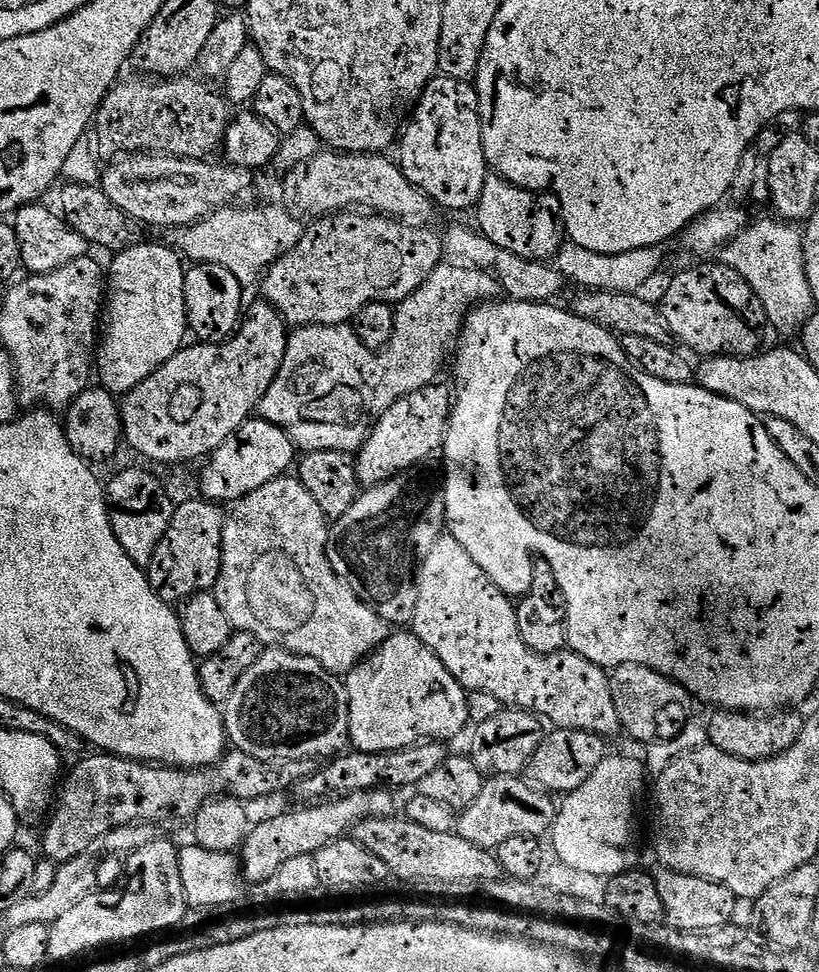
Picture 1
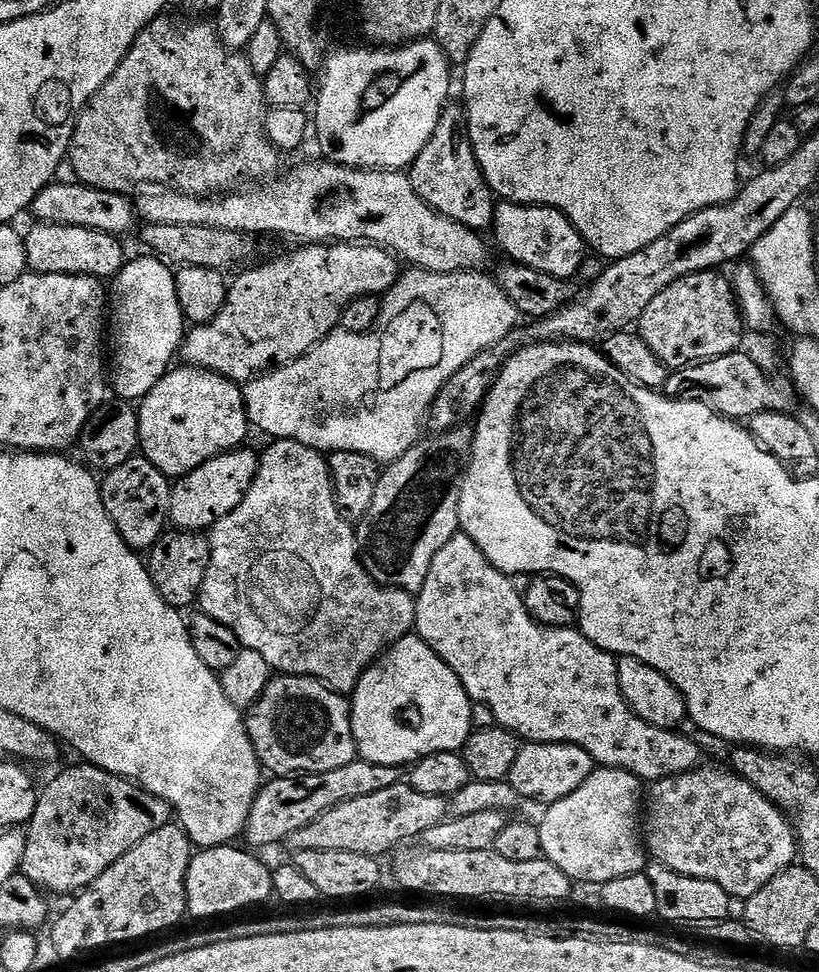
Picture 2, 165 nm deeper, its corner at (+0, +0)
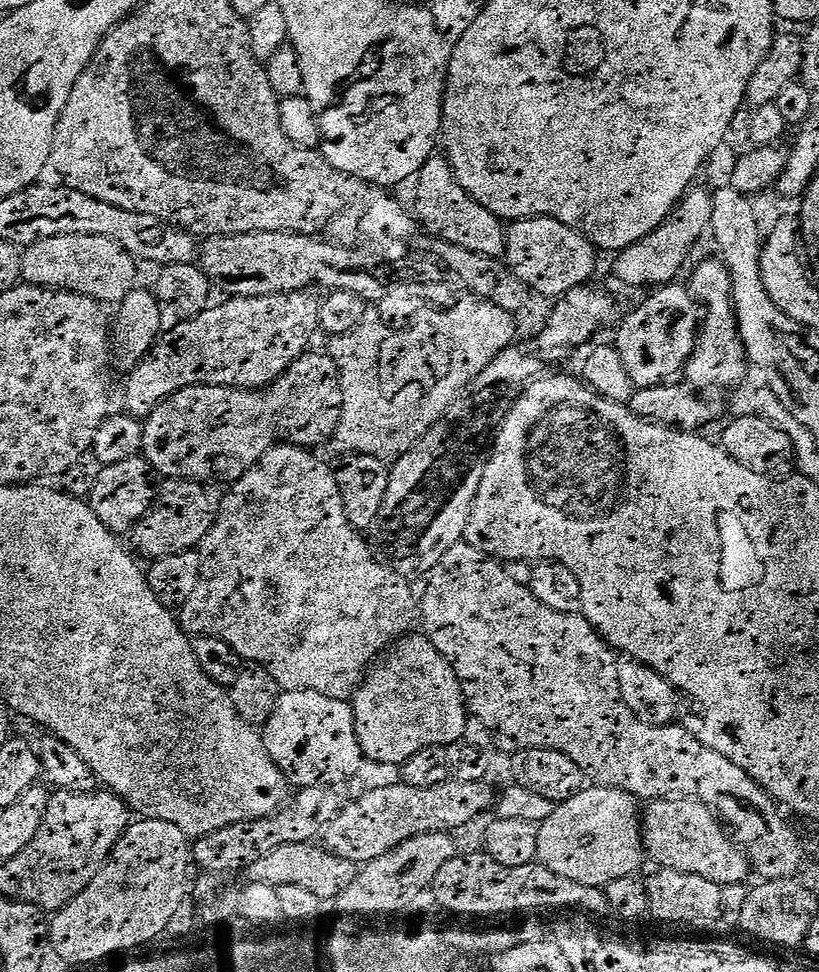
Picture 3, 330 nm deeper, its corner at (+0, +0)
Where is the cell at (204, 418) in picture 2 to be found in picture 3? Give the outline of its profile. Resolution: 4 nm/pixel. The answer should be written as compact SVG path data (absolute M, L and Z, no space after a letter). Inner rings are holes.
M309 350L300 356L295 362L274 383L268 387L259 390L249 390L247 388L223 388L222 386L214 386L213 384L196 384L192 388L187 388L181 392L174 392L170 399L161 402L158 407L149 414L143 421L144 426L144 451L142 453L144 459L152 463L152 468L164 478L173 480L199 480L201 482L231 482L242 478L242 474L246 474L246 470L253 468L255 464L260 463L260 459L273 448L278 441L290 444L298 444L301 448L309 450L315 449L315 444L324 444L327 440L331 441L336 435L336 427L340 421L340 411L344 405L344 391L342 390L342 382L340 381L340 371L335 360L331 355L315 350Z

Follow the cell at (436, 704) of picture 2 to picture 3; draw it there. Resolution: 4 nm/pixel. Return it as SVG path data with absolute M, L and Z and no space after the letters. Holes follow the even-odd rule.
M405 634L395 641L369 667L365 677L360 681L356 695L351 701L358 742L362 746L365 757L376 764L405 764L418 750L426 750L426 746L447 746L459 744L465 739L464 727L470 721L470 713L464 703L464 695L460 689L458 678L442 658L428 637L423 634Z

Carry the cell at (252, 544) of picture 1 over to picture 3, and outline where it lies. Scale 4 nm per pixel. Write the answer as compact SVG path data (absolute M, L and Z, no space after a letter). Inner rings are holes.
M278 442L267 454L260 459L260 463L255 464L250 470L246 470L246 474L242 474L242 478L231 481L229 492L223 493L220 502L220 515L216 517L214 526L206 534L206 538L200 543L198 549L200 554L200 581L198 586L194 586L194 594L190 594L190 598L184 603L184 607L179 609L178 619L180 627L188 633L189 637L194 636L213 636L214 638L222 638L222 642L230 642L230 646L234 646L234 650L240 656L241 661L251 662L253 665L261 668L268 668L270 674L274 674L274 678L279 682L281 689L291 690L294 688L309 688L318 694L326 694L326 698L338 698L339 700L351 701L356 695L356 690L360 686L360 681L364 679L370 665L393 643L394 638L399 638L409 631L408 628L412 624L413 617L418 612L418 600L414 595L412 597L412 588L409 577L398 574L394 570L385 568L379 560L376 559L376 553L372 551L367 539L361 533L357 532L354 526L350 526L350 522L346 518L346 510L342 506L342 494L338 490L338 482L336 481L336 473L331 467L327 468L322 461L316 457L315 451L301 448L298 444L290 444L287 442Z

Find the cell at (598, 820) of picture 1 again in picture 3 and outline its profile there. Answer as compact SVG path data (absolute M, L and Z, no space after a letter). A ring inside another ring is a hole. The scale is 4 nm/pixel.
M585 786L566 801L556 804L554 814L539 825L537 861L554 874L582 882L582 886L605 888L614 878L635 876L644 867L644 833L642 831L642 804L626 790Z

